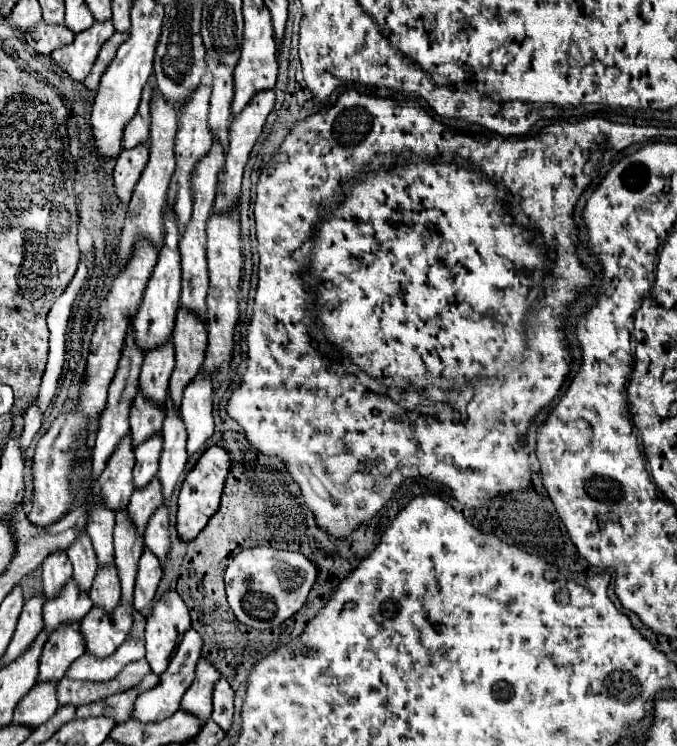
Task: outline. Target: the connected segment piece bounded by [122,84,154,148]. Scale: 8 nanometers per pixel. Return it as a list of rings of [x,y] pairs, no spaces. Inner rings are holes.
[[[152,84],[144,86],[138,112],[136,112],[134,120],[130,120],[130,124],[124,130],[124,140],[122,140],[124,148],[136,148],[136,146],[144,144],[144,142],[148,142],[148,136],[150,136],[150,96],[152,96],[152,90],[154,90]]]

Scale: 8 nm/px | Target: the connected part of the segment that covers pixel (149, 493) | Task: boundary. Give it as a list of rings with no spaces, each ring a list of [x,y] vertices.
[[[154,476],[154,480],[150,480],[150,484],[146,484],[146,488],[136,488],[132,492],[130,504],[128,504],[128,514],[134,520],[134,526],[140,534],[144,534],[144,528],[152,516],[152,512],[164,502],[162,496],[162,484],[158,480],[158,476]]]

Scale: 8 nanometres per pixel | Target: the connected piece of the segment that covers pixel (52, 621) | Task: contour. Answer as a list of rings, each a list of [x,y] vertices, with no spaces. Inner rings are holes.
[[[76,580],[70,582],[58,592],[54,600],[44,602],[44,628],[52,634],[60,624],[80,622],[82,616],[92,608],[92,600],[88,592],[82,592]]]

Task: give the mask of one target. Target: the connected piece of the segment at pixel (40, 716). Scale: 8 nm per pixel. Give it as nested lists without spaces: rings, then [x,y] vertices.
[[[36,682],[36,686],[18,702],[14,710],[14,722],[36,728],[50,720],[56,710],[56,682]]]

